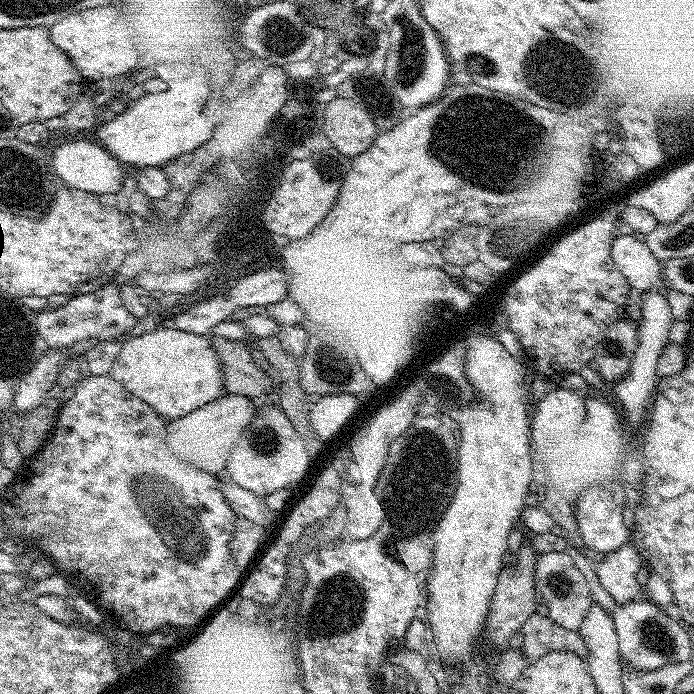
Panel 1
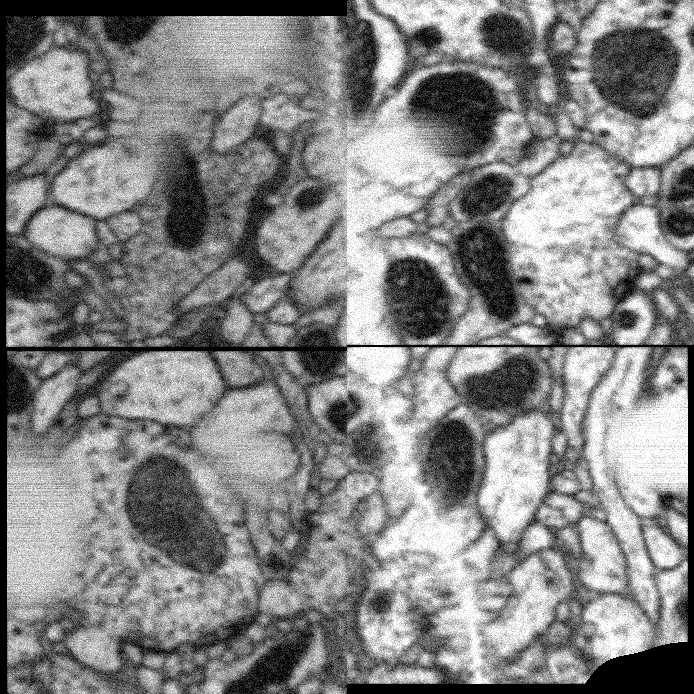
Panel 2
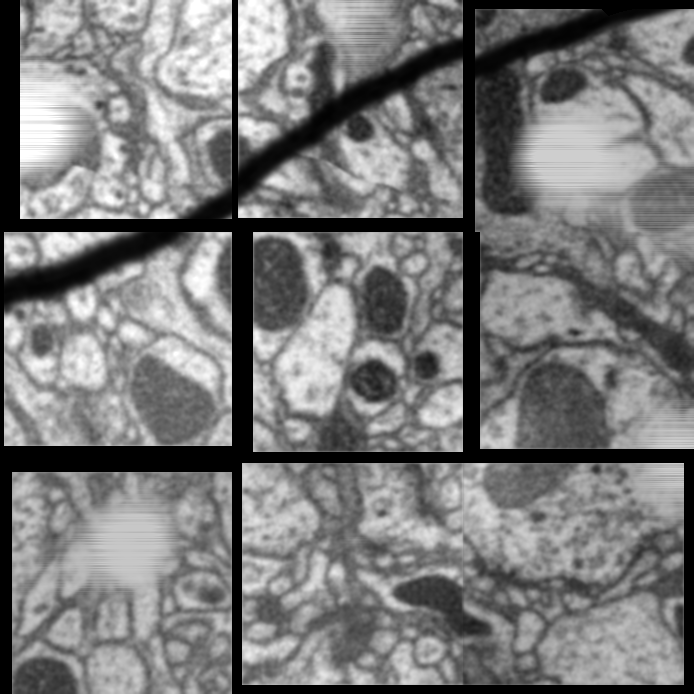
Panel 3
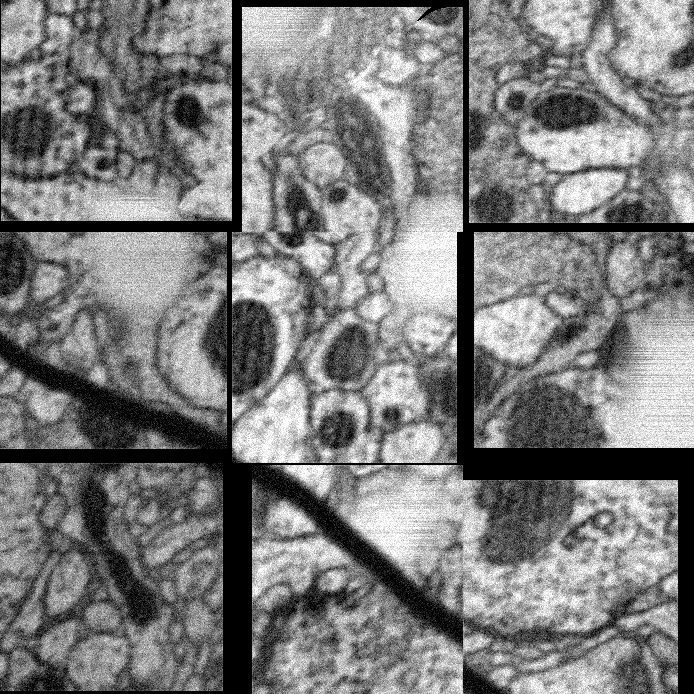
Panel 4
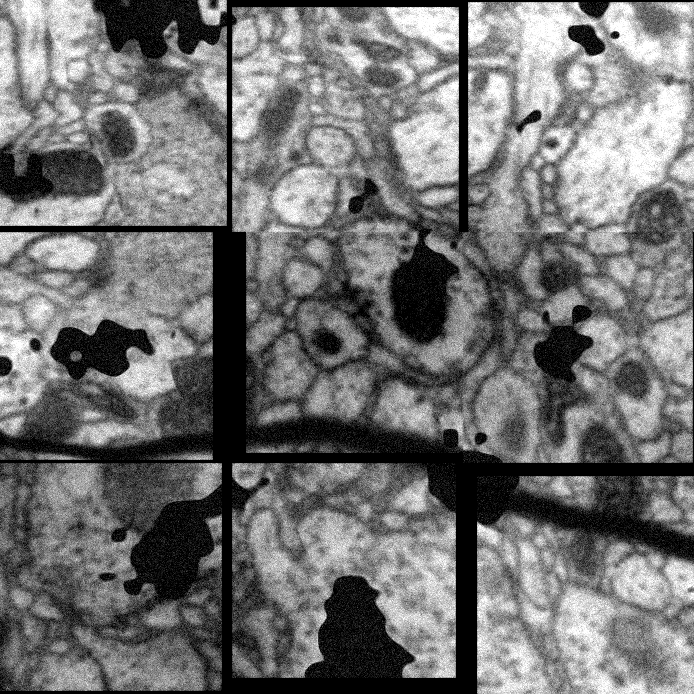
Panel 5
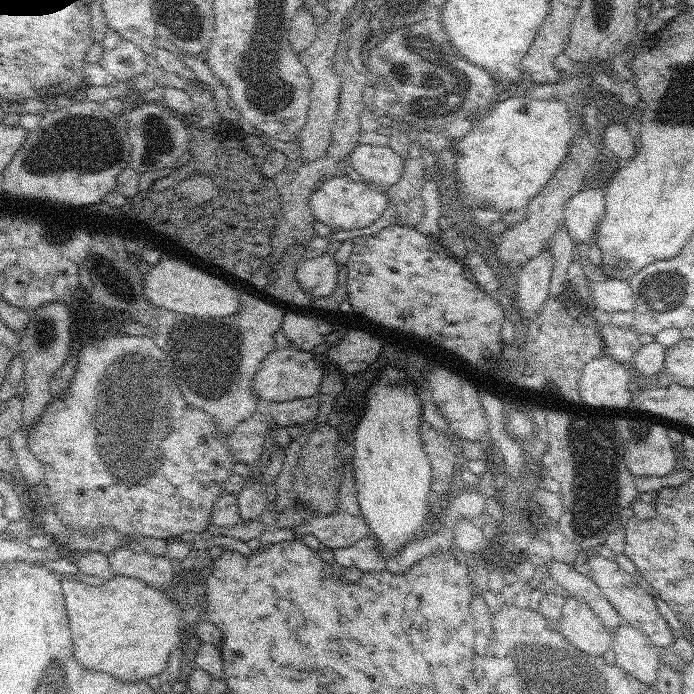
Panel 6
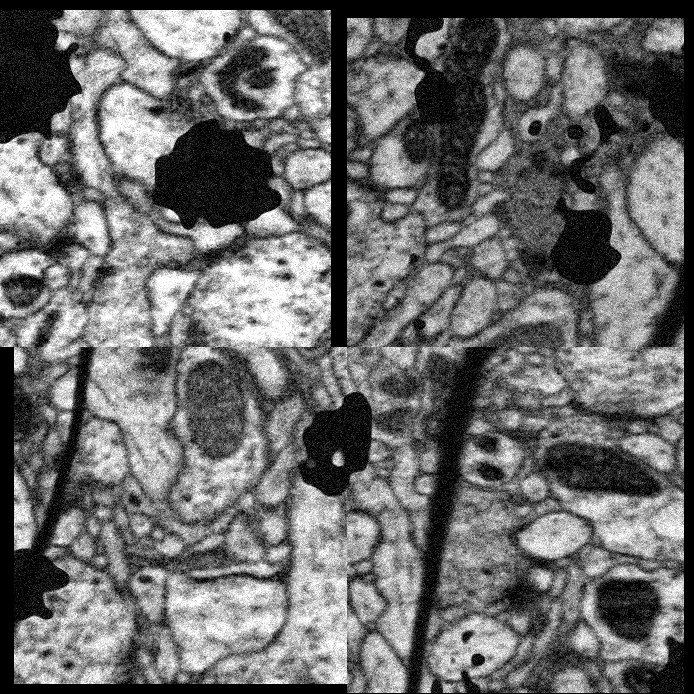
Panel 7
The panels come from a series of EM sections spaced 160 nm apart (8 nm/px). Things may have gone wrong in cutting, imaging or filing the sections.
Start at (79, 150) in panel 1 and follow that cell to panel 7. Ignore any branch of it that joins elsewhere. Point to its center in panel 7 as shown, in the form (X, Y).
(549, 538)

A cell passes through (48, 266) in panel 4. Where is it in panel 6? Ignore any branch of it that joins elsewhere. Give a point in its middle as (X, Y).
(614, 296)

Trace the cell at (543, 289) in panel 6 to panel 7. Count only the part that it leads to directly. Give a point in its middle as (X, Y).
(167, 288)

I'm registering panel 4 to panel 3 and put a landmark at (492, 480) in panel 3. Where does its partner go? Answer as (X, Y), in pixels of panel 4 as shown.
(477, 544)

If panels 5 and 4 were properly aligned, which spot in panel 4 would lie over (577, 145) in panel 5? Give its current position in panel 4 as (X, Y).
(89, 175)

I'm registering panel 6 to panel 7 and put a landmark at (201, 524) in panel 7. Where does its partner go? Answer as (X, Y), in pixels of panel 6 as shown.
(147, 523)

